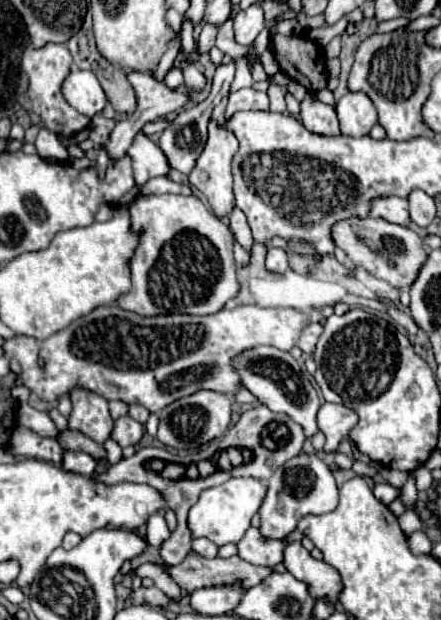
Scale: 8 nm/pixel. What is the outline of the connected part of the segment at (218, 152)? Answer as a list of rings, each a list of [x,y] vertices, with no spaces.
[[[212,119],[210,127],[208,127],[208,143],[202,151],[202,155],[196,161],[194,171],[190,173],[190,183],[194,187],[198,187],[210,201],[210,207],[214,209],[214,213],[218,217],[226,217],[232,207],[234,207],[234,193],[232,193],[232,173],[230,173],[230,163],[234,153],[238,151],[238,141],[232,135],[232,131],[228,131],[226,127],[222,127],[220,119]]]

